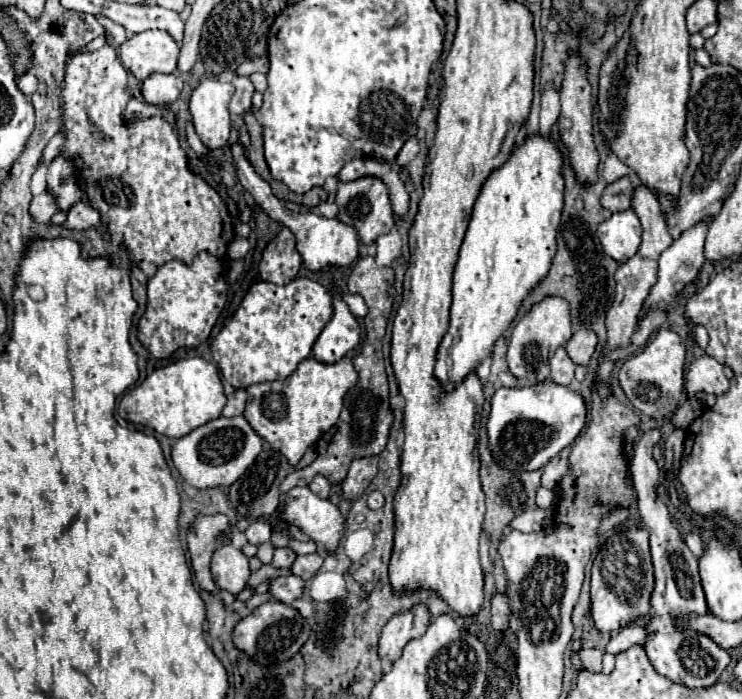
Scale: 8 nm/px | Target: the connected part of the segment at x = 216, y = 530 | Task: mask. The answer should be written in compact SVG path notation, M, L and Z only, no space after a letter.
M197 515L187 533L187 545L193 559L193 569L197 583L215 593L215 581L211 577L211 557L213 553L231 543L231 523L227 515Z

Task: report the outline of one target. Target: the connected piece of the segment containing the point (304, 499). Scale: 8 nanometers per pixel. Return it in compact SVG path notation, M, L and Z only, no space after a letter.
M293 487L291 491L287 491L283 495L283 513L275 513L279 519L287 521L287 523L295 523L297 527L301 527L301 531L319 547L323 547L327 553L335 555L335 551L339 549L341 537L345 533L345 517L341 515L339 507L327 499L317 497L315 493L311 493L309 487Z

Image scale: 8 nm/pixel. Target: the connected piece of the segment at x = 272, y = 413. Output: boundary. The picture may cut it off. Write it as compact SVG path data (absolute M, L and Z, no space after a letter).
M309 357L301 361L297 371L287 379L249 385L245 419L273 449L281 451L291 465L297 465L303 453L337 423L345 395L357 385L357 379L351 357L343 357L333 365Z

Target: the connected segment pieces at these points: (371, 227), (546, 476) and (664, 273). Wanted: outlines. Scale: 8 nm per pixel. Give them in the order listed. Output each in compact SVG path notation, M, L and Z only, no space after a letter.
M365 175L365 177L359 177L355 181L339 181L335 203L339 207L339 213L337 213L339 219L347 225L355 225L361 241L367 243L367 245L375 243L379 235L387 233L395 225L389 187L379 177Z
M553 457L545 469L543 469L543 477L541 477L541 483L543 487L553 487L553 483L559 483L569 471L569 461L565 457Z
M703 221L703 223L697 223L695 227L691 227L689 231L685 231L679 239L675 239L671 243L669 249L665 249L661 253L661 259L659 259L659 271L657 271L657 283L651 287L651 293L649 297L645 299L643 303L643 309L639 315L647 315L649 311L665 311L665 313L671 313L679 299L681 299L681 291L693 283L705 263L705 257L703 257L703 243L705 243L705 233L707 233L707 227L709 227L709 221Z

